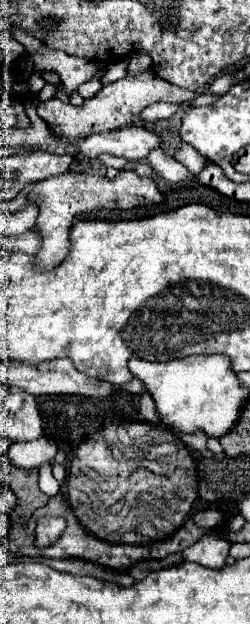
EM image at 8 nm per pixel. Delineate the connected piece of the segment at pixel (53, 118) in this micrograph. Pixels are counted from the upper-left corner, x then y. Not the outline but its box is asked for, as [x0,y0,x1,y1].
[39,72,197,142]

